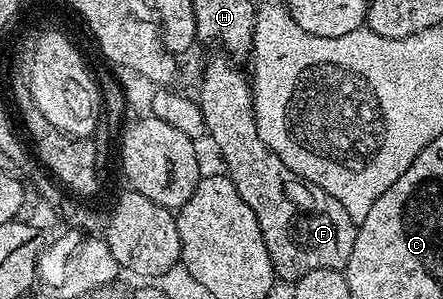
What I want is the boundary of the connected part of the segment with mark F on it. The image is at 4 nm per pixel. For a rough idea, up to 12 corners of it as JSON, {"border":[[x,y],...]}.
{"border":[[216,54],[195,92],[278,281],[344,269],[357,225],[259,138]]}

